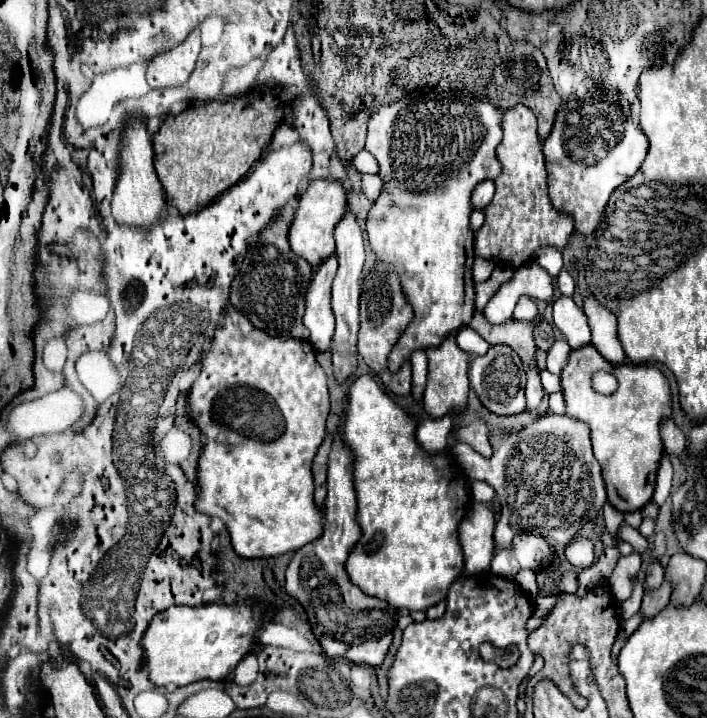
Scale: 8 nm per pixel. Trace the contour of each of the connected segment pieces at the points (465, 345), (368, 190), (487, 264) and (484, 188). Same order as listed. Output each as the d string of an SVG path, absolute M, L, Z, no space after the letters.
M462 328L458 332L458 344L462 350L466 350L470 354L486 354L490 348L490 344L472 328Z
M362 174L362 186L364 186L366 198L374 202L382 192L382 178L374 174Z
M476 256L476 260L474 260L474 268L472 268L472 278L476 280L476 282L484 282L484 280L488 280L490 278L490 274L492 274L492 270L494 270L494 260L486 260L486 258L480 258L480 256Z
M484 180L476 186L474 194L472 194L472 206L474 208L484 208L494 196L494 182L492 180Z

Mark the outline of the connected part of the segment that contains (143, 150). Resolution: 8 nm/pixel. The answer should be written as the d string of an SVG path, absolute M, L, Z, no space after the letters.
M130 120L130 128L126 128L126 140L122 142L122 174L112 198L112 212L118 224L150 224L150 220L154 220L154 216L162 212L164 194L152 162L152 138L146 132L146 126L142 124L142 120Z

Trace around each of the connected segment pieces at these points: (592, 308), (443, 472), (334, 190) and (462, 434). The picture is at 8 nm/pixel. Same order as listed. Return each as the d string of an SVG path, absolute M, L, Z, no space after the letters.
M592 294L584 298L582 310L592 328L592 344L606 360L612 360L612 364L622 364L626 356L616 336L616 316L606 306L602 306Z
M364 374L360 378L356 378L350 384L350 394L348 394L348 410L346 410L346 418L344 418L344 440L346 444L352 448L352 452L356 454L358 460L358 468L354 468L354 488L356 488L356 496L358 496L358 522L362 524L362 540L354 546L354 552L350 552L350 560L346 562L346 568L350 572L350 578L354 580L354 584L358 584L358 588L370 592L370 596L382 596L382 600L390 600L390 604L394 604L394 608L408 608L408 610L428 610L430 606L446 600L448 596L448 588L450 584L460 578L464 574L464 554L458 542L458 524L460 520L466 516L466 512L472 506L472 496L470 496L470 488L468 488L468 476L462 472L458 460L452 456L452 452L446 448L442 452L428 454L416 440L416 426L418 422L414 420L414 416L410 416L406 410L402 410L380 386L378 382L370 376Z
M314 180L306 192L300 194L300 204L296 210L296 218L290 226L290 246L292 252L302 256L314 268L320 266L326 258L330 258L336 250L334 246L334 228L344 218L348 204L346 188L340 180Z
M474 420L464 428L456 430L456 438L470 444L476 452L480 452L484 458L490 458L493 450L488 442L488 428L482 420Z

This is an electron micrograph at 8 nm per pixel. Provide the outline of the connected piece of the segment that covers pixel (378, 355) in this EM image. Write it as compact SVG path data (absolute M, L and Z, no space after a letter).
M378 262L368 276L362 282L362 296L360 296L360 334L358 334L358 352L362 356L362 360L372 368L372 372L384 382L384 386L394 392L396 396L408 396L412 392L412 376L410 376L410 360L408 364L392 374L386 368L386 358L390 354L390 350L396 346L398 338L402 336L402 332L406 330L406 326L410 324L410 320L414 318L414 310L408 304L402 286L400 286L400 278L396 274L396 270L386 264L386 262Z

